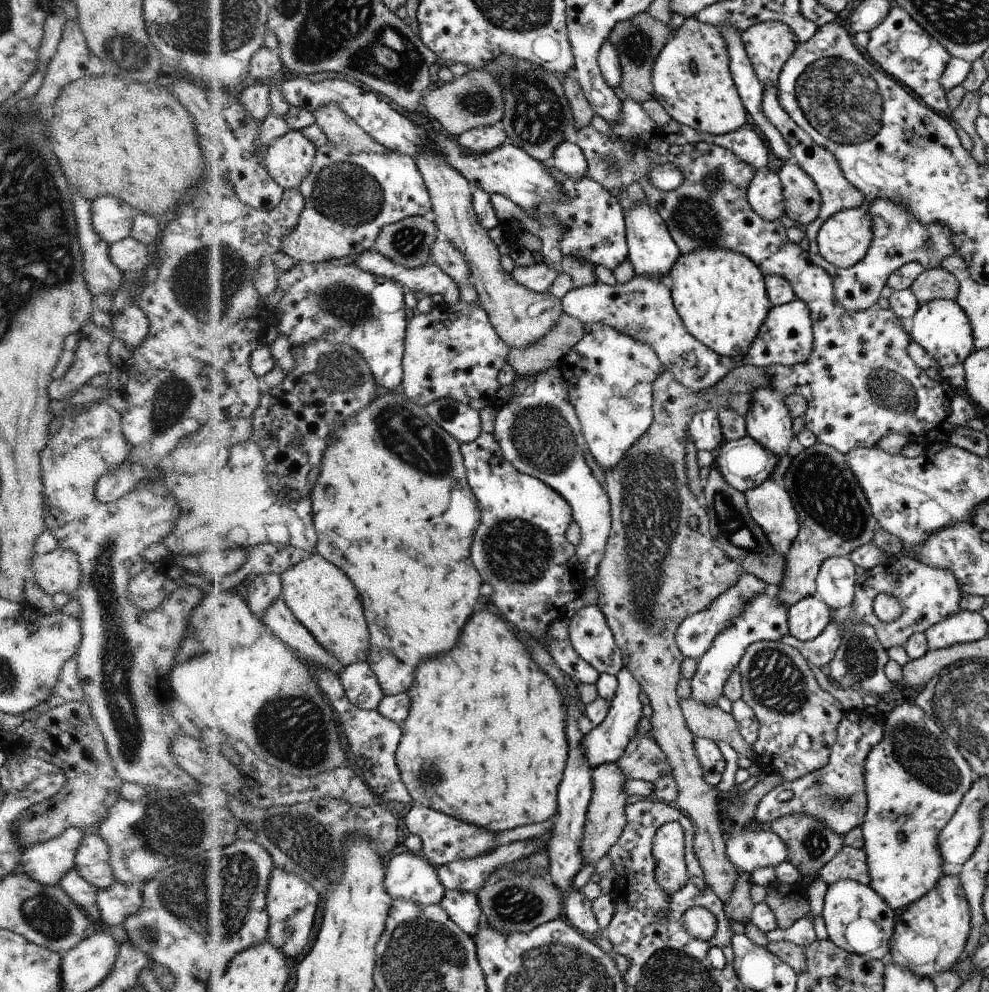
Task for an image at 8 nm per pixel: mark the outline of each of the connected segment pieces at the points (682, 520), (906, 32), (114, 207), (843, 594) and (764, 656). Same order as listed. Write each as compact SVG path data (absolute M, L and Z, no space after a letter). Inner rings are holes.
M666 371L666 374L661 374L657 380L653 382L653 424L650 425L646 434L644 434L644 436L642 436L642 438L640 438L640 440L624 454L624 458L622 458L621 462L618 462L612 470L604 472L606 479L606 494L609 498L611 510L611 528L608 534L608 542L606 542L606 550L604 550L604 558L602 558L600 566L598 566L598 572L595 576L595 589L598 591L599 596L597 605L604 611L605 617L609 621L610 630L613 630L614 638L617 639L618 648L624 655L624 668L630 672L632 678L638 680L640 688L642 688L642 691L645 691L650 701L649 704L653 711L650 722L652 725L652 736L658 743L658 746L664 750L664 754L666 754L666 758L668 758L668 762L670 762L670 766L672 766L672 775L676 779L676 784L678 785L678 796L675 800L676 806L678 807L678 810L685 810L686 814L689 814L690 818L692 818L692 822L694 822L694 830L696 831L696 836L694 837L694 850L698 851L698 862L701 863L702 870L705 872L706 882L713 888L714 892L718 895L718 898L725 904L728 902L728 898L732 896L732 890L734 890L734 886L736 886L736 882L738 882L737 867L730 862L730 859L726 854L726 822L723 814L724 807L722 807L725 800L720 795L719 790L716 790L715 786L710 786L705 780L701 763L698 762L698 756L696 752L694 752L695 736L693 735L693 731L689 729L688 723L685 721L684 711L681 709L681 701L676 692L676 688L679 686L679 680L681 679L680 664L682 664L682 660L684 660L685 657L685 655L682 654L681 649L677 646L677 630L680 628L682 621L684 621L685 618L692 617L693 614L706 610L708 606L717 601L720 594L726 593L726 590L733 588L734 584L737 584L741 575L744 573L740 564L734 562L734 559L731 559L725 554L725 550L720 550L720 547L717 544L714 544L713 535L711 535L709 531L708 513L704 510L701 498L696 499L696 496L690 491L690 488L688 487L688 476L686 475L686 444L690 441L688 440L687 432L692 417L703 410L720 412L722 408L735 410L738 414L744 416L746 412L752 408L752 396L750 396L750 393L735 395L716 394L714 390L709 389L707 392L702 393L692 392L691 390L686 390L676 378L672 378L668 371ZM692 516L698 518L698 526L696 526L696 528L690 528L690 526L688 526L688 518L692 518Z
M894 4L890 8L888 16L882 20L882 24L869 34L870 39L865 47L866 52L878 66L882 67L882 70L886 71L886 74L889 74L895 81L902 82L904 86L908 86L908 90L912 90L918 98L922 98L926 102L926 106L930 106L932 110L937 110L939 113L949 113L948 104L946 103L947 92L940 84L940 76L950 62L950 53L913 19L913 15Z
M114 196L94 200L90 212L94 232L109 245L130 237L130 229L138 213L128 202Z
M830 556L817 574L817 595L831 610L845 610L854 602L855 564L844 556Z
M781 640L754 642L746 648L737 669L744 691L742 700L752 708L759 722L753 752L761 772L780 774L792 782L826 766L844 716L842 704L820 688L801 651Z

